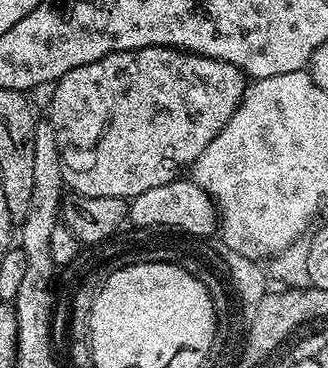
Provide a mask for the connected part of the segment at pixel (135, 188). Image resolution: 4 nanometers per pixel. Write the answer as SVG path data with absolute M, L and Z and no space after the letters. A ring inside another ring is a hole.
M150 46L140 50L122 50L105 56L102 60L93 60L81 68L73 68L56 84L53 102L49 109L49 120L53 124L53 132L57 140L57 148L61 152L61 176L64 187L76 194L83 194L86 198L93 196L109 196L130 200L141 196L141 192L149 192L149 188L158 188L161 184L169 184L180 177L179 169L189 168L205 152L209 140L225 128L225 124L233 116L233 112L243 99L243 91L249 85L243 71L233 64L222 62L216 58L206 58L200 54L190 54L187 50L174 50L168 46Z

